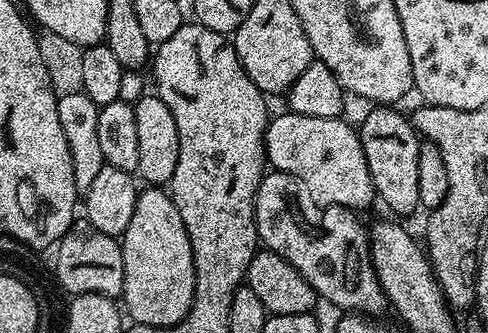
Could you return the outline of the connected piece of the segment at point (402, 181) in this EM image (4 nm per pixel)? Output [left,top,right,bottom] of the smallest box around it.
[358,107,422,213]

